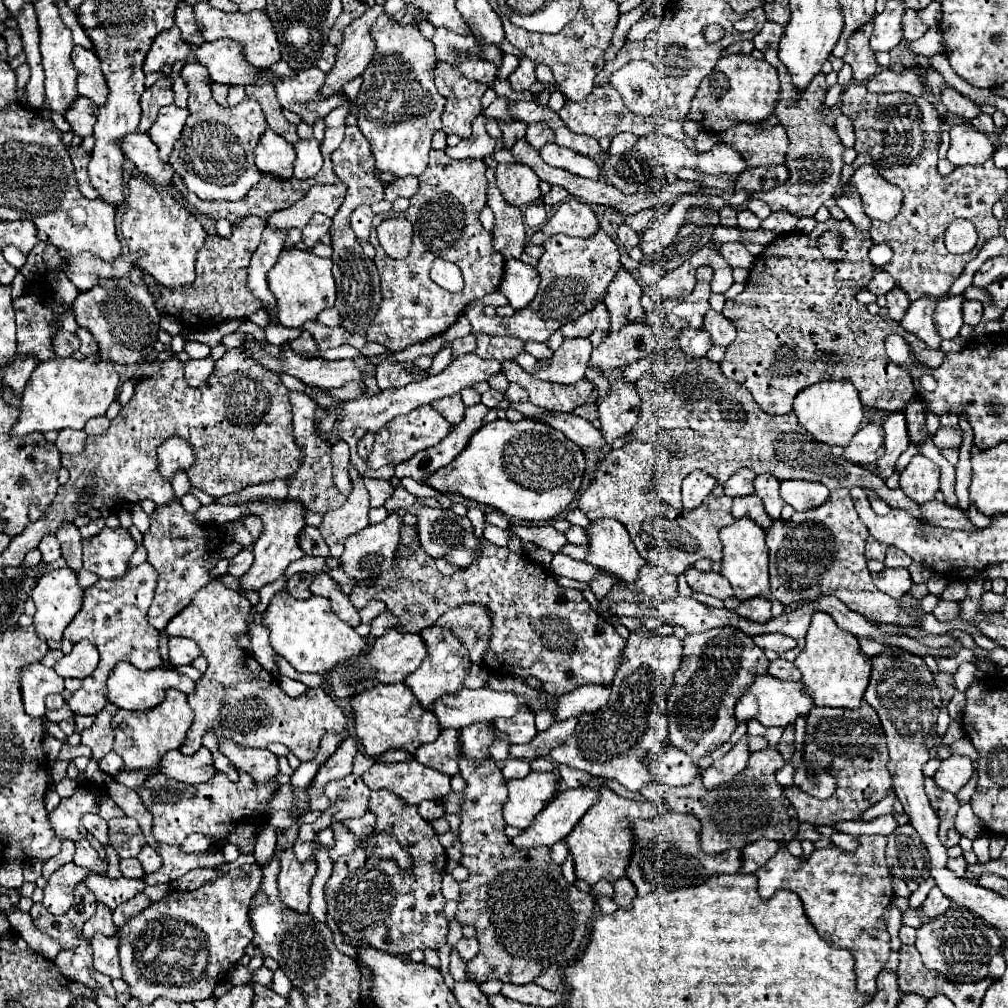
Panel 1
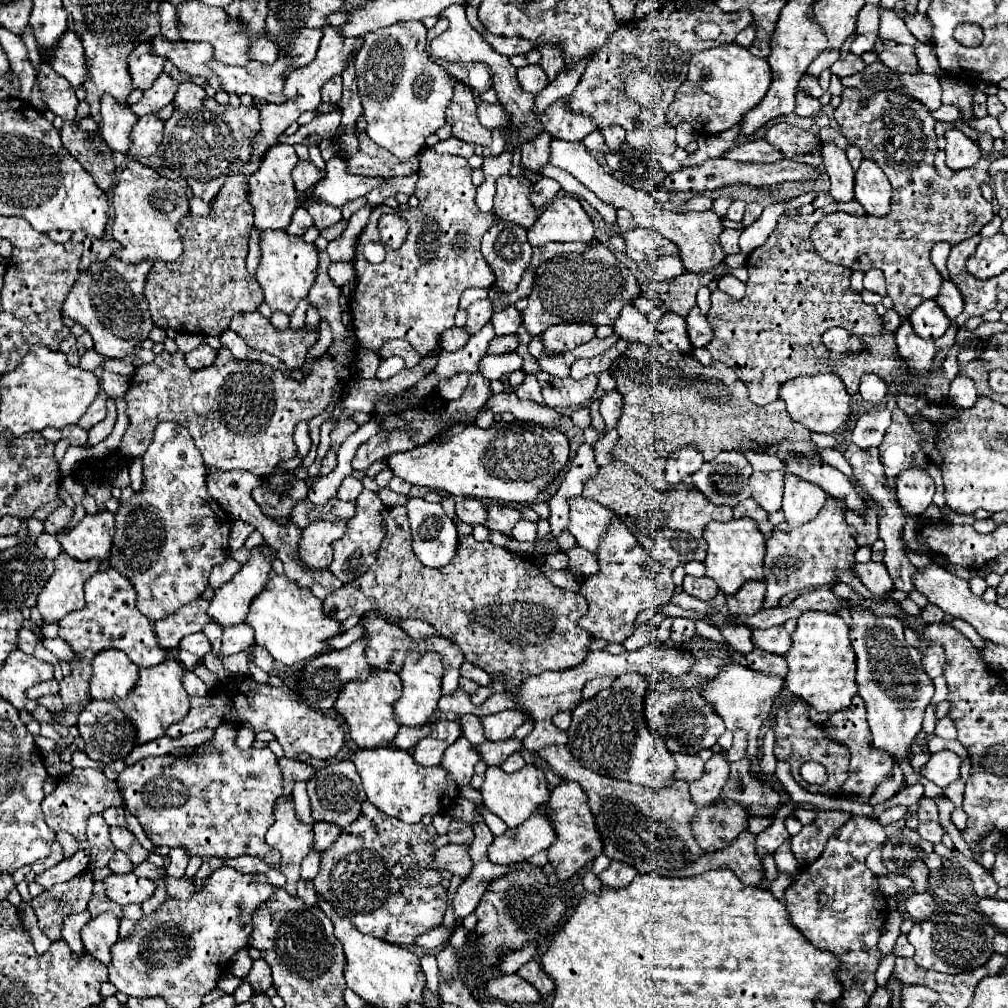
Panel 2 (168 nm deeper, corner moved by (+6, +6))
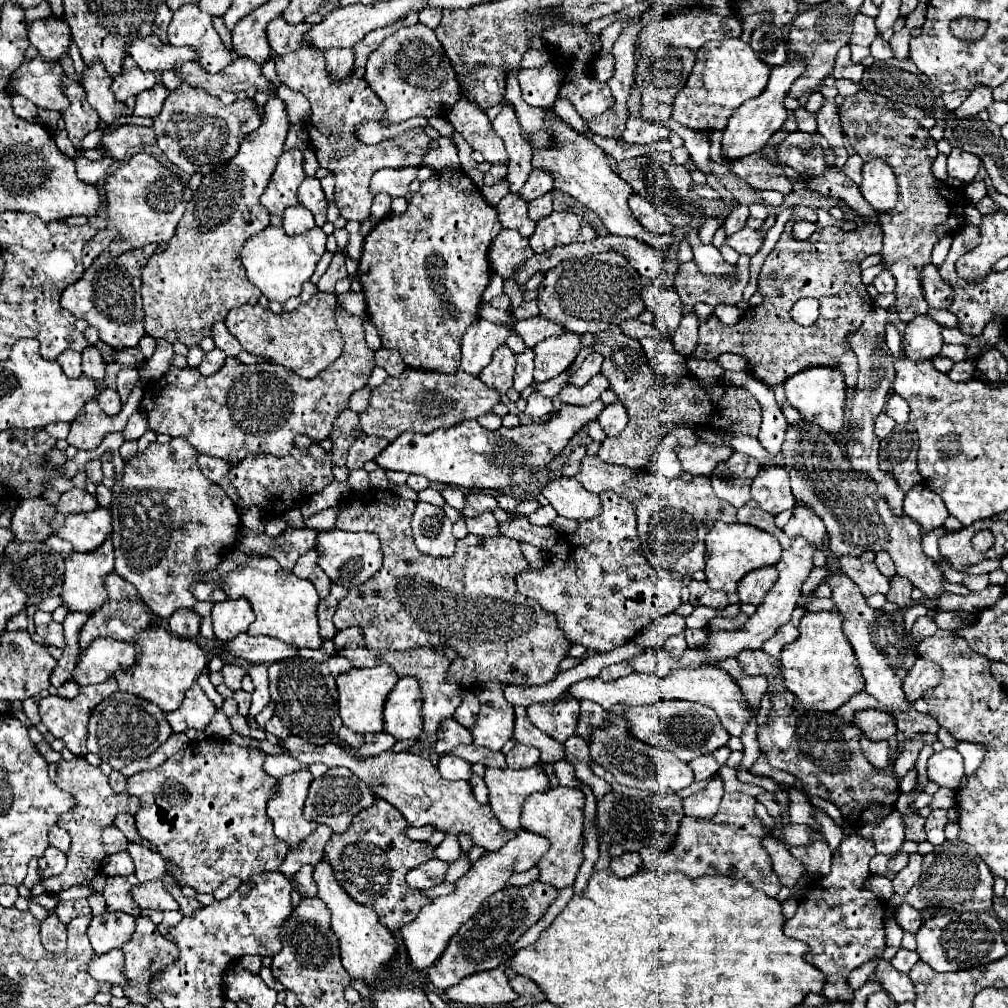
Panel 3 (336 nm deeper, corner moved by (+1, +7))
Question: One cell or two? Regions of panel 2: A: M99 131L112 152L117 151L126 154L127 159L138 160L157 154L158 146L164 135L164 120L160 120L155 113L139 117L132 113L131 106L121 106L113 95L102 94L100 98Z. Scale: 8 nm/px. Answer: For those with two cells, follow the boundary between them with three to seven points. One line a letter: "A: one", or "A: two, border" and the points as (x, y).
A: two, border (138, 118), (131, 128), (131, 143), (126, 154)

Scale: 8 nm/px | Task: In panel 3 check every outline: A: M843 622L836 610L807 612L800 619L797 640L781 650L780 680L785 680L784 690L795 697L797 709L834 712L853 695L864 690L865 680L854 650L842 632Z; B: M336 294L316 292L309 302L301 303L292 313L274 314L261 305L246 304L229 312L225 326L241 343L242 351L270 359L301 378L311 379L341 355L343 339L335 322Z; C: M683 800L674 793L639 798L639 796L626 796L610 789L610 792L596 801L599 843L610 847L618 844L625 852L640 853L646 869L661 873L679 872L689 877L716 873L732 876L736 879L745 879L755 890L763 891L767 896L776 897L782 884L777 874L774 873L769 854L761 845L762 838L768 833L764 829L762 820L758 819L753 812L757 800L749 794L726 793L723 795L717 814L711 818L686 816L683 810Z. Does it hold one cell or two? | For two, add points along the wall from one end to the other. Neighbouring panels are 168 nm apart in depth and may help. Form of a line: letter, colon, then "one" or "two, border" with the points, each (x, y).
A: one
B: one
C: two, border (686, 816), (668, 850), (660, 852), (646, 847), (640, 852)

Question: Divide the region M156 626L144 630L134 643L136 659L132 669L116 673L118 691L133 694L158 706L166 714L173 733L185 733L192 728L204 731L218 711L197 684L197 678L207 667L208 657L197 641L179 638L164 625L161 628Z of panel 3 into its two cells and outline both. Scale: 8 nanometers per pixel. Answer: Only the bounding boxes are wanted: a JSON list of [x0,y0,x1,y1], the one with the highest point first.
[[116,625,208,714],[166,681,218,733]]

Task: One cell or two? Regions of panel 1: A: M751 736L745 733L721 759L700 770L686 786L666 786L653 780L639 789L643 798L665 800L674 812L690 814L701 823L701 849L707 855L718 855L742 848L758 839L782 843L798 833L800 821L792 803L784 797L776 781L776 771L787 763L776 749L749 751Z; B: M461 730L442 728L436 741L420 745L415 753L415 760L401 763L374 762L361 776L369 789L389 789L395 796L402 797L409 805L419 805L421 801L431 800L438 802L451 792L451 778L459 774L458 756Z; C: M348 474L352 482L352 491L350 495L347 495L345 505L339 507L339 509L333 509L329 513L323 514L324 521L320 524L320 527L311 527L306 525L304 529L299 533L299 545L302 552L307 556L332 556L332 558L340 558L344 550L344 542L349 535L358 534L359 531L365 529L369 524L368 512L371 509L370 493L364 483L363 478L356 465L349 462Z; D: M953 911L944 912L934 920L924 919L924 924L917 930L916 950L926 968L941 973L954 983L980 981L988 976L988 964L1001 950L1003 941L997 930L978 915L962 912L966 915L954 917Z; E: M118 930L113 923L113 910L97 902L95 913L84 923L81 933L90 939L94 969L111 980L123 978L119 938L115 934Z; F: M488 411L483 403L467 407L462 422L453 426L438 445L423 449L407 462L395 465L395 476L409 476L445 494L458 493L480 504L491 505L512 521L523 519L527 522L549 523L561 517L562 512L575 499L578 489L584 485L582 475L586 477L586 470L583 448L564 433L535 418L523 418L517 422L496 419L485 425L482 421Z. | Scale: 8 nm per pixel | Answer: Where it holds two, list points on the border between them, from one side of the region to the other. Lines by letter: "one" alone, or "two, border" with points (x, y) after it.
A: two, border (751, 752), (748, 762), (741, 771), (716, 787), (708, 789), (702, 783), (700, 771)
B: two, border (414, 760), (433, 768), (451, 777)
C: two, border (318, 527), (321, 538), (329, 549), (329, 555)
D: one
E: two, border (115, 934), (107, 936), (101, 932), (96, 932), (89, 938)
F: two, border (483, 425), (469, 438), (463, 449), (446, 466), (442, 466), (426, 479), (427, 483)

